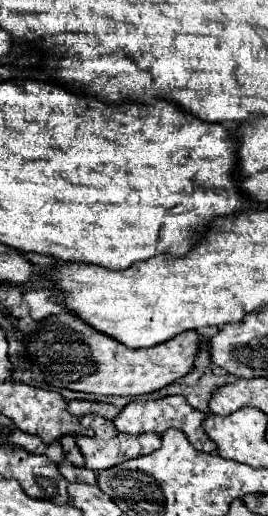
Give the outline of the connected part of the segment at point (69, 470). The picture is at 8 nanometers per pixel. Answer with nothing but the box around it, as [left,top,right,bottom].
[60,461,96,485]

